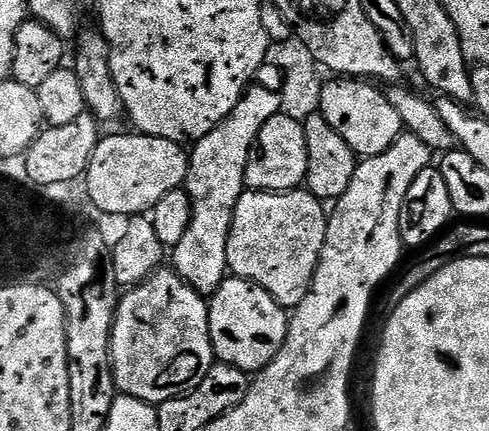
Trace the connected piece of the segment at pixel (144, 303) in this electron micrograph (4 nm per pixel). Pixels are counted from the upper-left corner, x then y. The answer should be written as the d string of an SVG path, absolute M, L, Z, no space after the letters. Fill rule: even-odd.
M169 266L158 268L142 284L132 285L126 292L129 293L118 299L111 334L113 377L118 393L156 406L176 396L183 396L186 392L192 392L199 386L199 382L203 382L203 378L207 378L215 363L206 297L195 291Z

